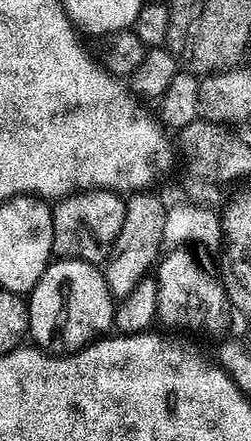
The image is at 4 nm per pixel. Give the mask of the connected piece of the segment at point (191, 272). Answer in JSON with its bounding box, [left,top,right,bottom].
[155,246,231,336]

